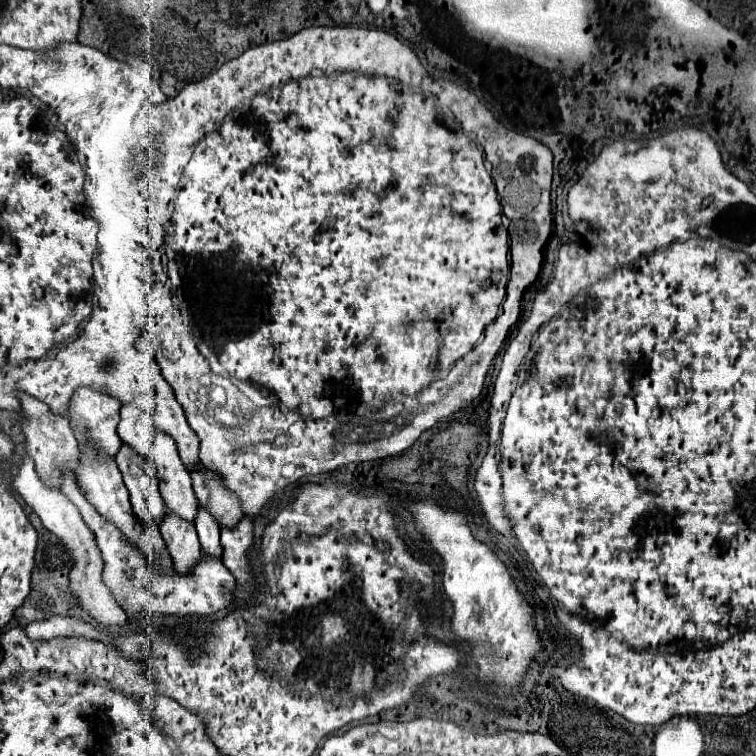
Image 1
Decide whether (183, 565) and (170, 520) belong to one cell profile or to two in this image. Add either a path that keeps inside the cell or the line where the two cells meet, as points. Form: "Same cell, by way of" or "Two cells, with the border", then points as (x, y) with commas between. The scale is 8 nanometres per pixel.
Same cell, by way of (176, 542)

